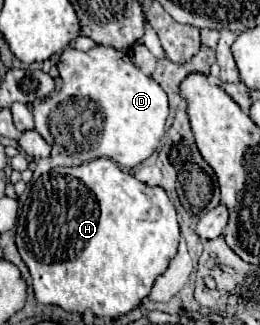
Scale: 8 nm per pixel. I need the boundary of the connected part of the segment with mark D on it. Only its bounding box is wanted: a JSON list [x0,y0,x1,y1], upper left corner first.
[32,45,168,169]

